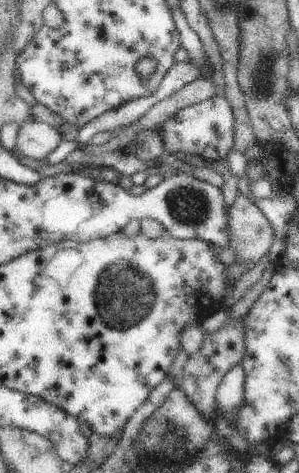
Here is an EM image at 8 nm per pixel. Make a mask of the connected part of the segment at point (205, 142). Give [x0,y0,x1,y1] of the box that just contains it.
[159,93,234,162]

